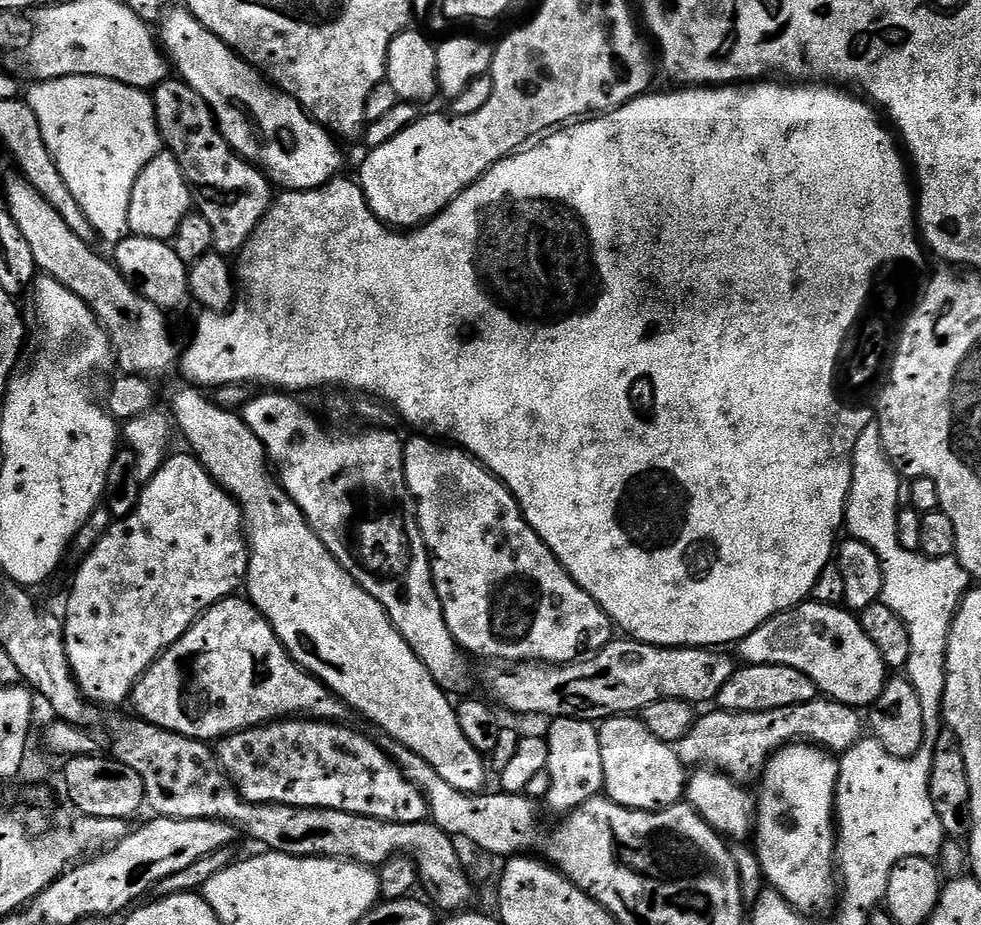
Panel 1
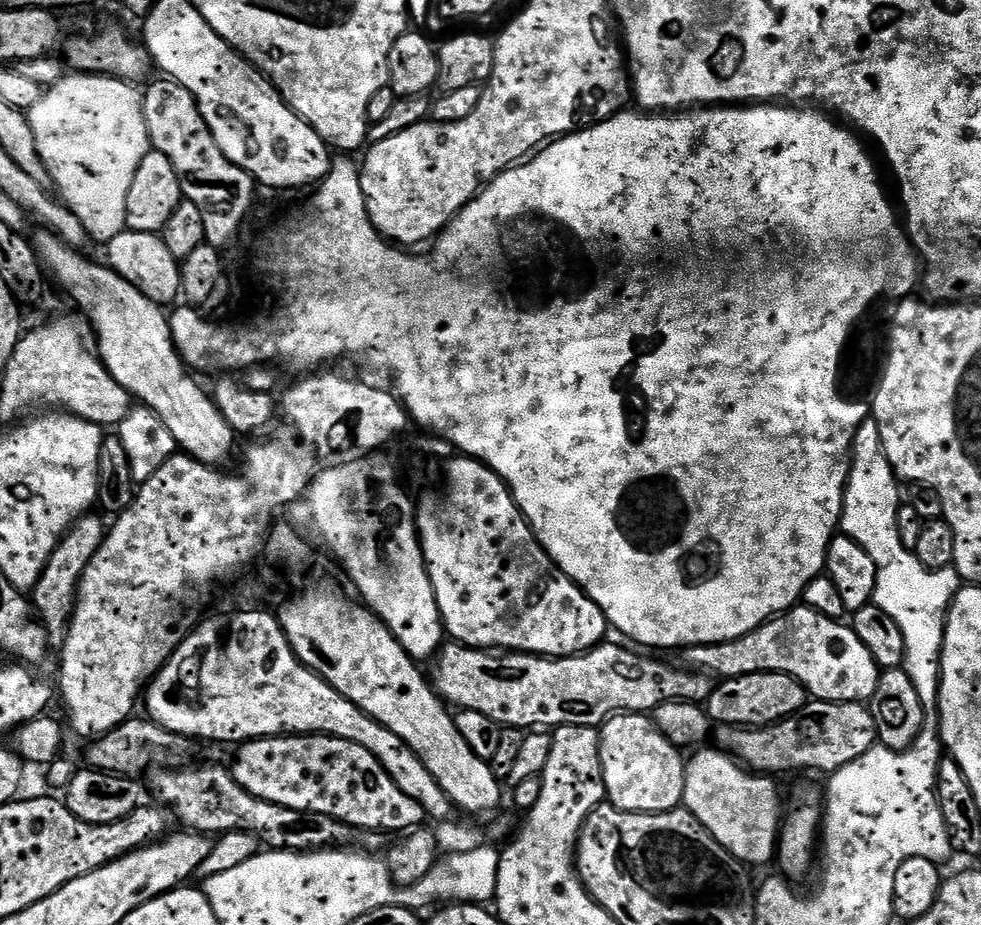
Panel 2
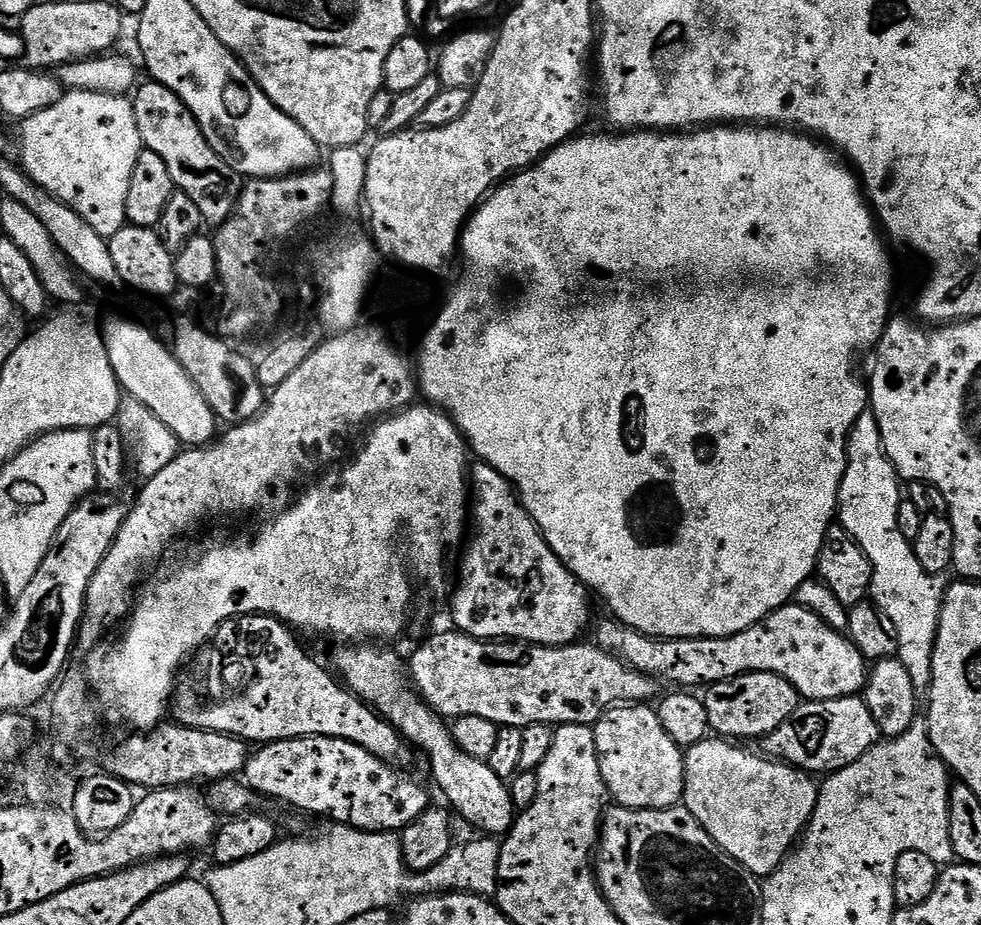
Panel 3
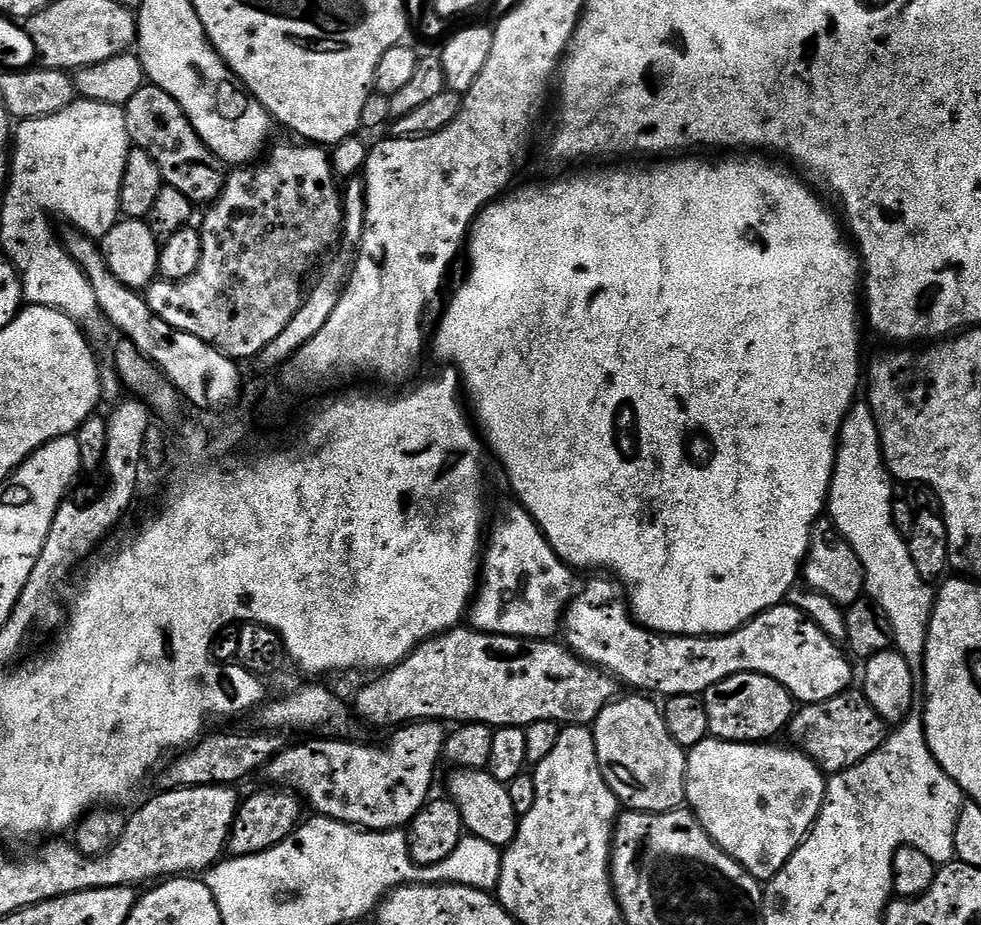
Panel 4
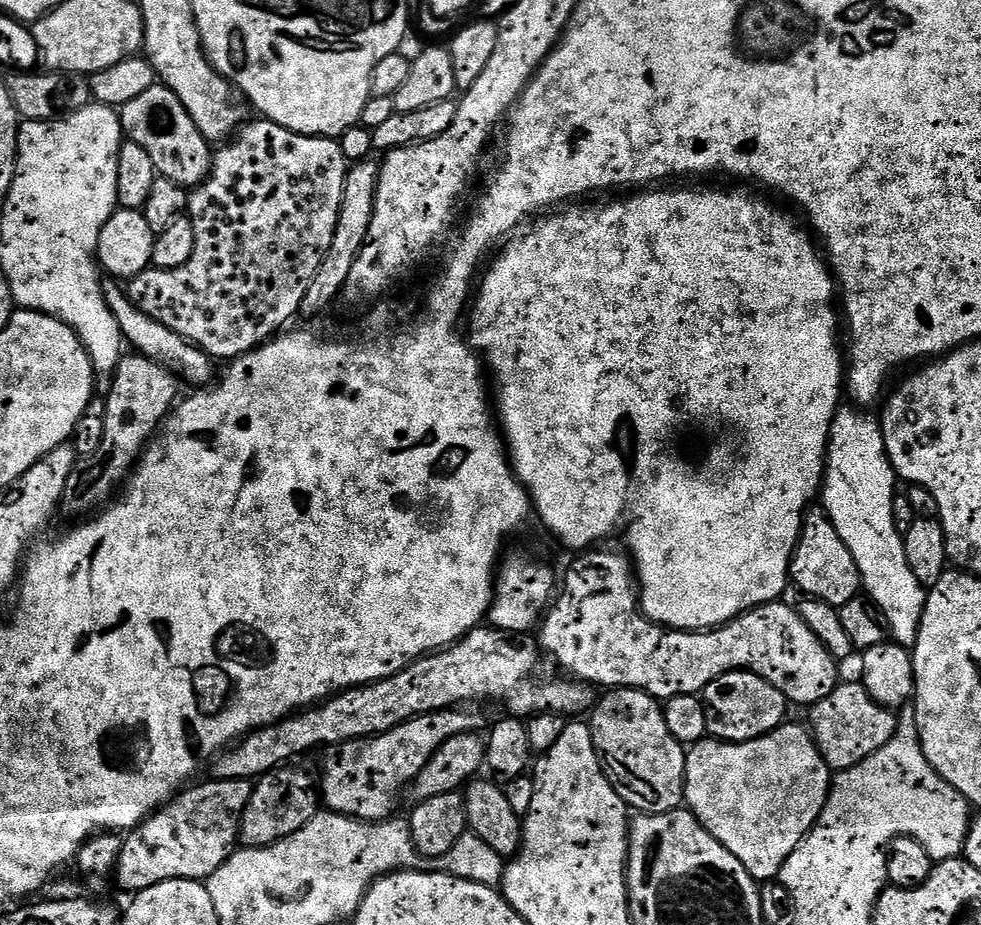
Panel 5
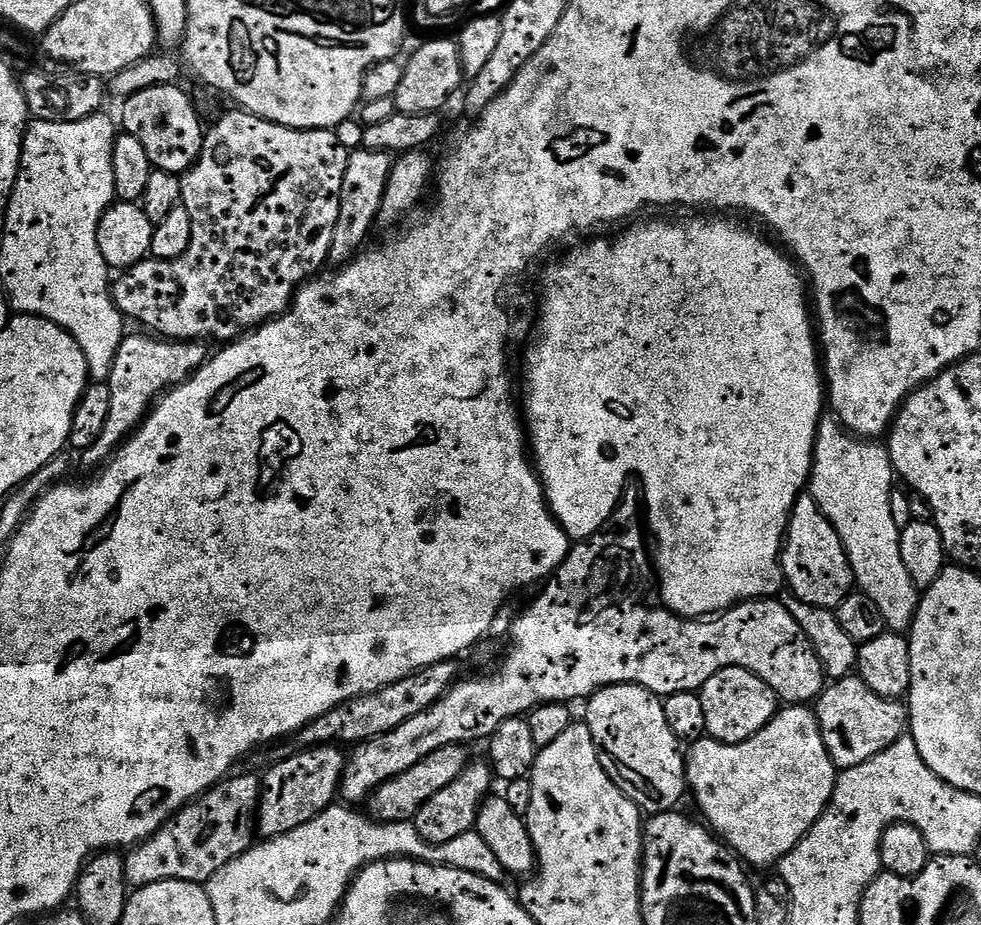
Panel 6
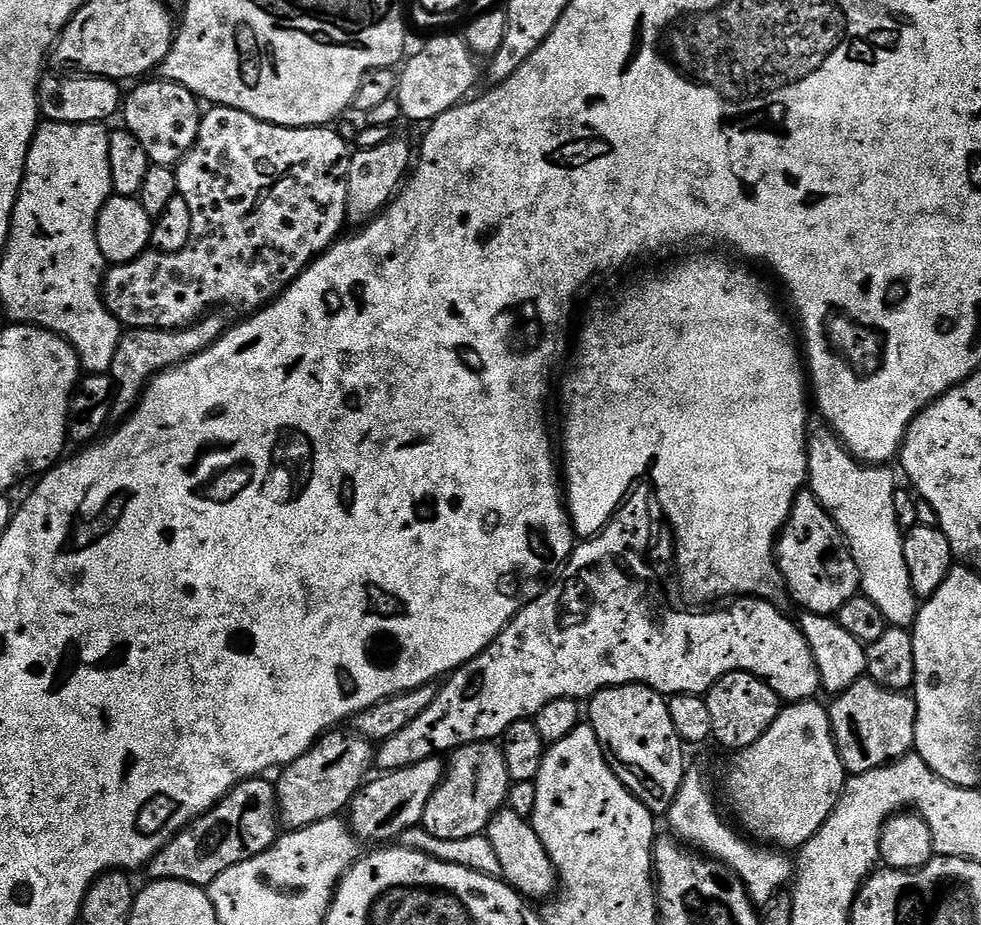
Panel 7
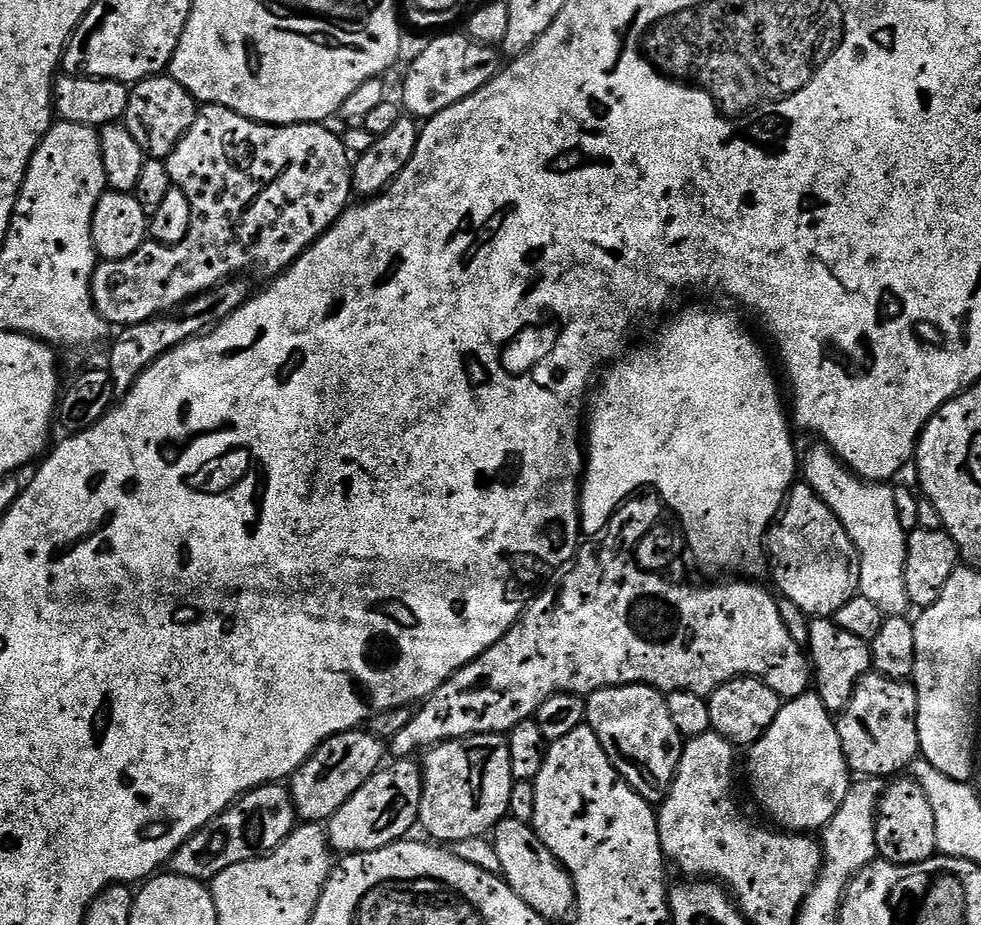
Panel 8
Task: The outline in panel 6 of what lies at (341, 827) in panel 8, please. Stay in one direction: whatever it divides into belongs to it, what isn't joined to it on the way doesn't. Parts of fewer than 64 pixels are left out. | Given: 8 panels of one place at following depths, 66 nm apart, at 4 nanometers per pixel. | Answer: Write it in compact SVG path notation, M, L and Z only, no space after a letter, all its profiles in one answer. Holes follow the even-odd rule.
M451 744L434 750L434 754L426 754L426 758L422 758L422 762L418 762L418 766L410 766L410 770L398 774L377 792L372 793L366 804L367 811L376 820L385 824L403 820L415 821L427 800L434 798L434 794L438 794L438 790L446 790L446 786L450 786L450 782L454 782L454 778L458 778L467 770L470 763L468 752L469 749L465 745Z

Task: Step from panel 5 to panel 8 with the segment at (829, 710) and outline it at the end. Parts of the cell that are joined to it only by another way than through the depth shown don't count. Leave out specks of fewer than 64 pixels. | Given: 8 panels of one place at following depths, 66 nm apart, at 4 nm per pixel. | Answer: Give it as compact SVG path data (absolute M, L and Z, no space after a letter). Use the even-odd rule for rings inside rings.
M869 670L862 678L858 678L854 694L850 698L844 711L839 713L836 720L836 729L842 742L844 757L849 769L857 772L860 778L887 778L895 777L897 774L909 767L912 761L920 756L920 743L918 742L918 694L915 683L908 680L892 680L883 676L881 672Z

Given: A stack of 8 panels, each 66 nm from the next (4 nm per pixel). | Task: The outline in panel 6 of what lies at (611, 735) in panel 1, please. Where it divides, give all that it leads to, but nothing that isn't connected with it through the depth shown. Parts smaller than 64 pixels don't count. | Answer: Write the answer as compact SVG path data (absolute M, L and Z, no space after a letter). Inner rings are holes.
M611 684L599 688L594 695L587 697L587 704L586 723L594 738L594 746L598 750L602 766L606 774L610 774L614 786L618 786L618 790L622 790L626 798L634 801L641 813L673 811L684 792L686 796L686 752L674 730L670 730L670 722L666 722L664 700L637 684Z

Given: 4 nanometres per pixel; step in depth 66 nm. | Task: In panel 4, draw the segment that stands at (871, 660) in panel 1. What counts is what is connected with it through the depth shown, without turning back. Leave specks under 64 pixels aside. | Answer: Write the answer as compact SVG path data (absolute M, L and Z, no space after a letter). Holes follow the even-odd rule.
M604 574L597 576L600 577L590 581L581 592L579 589L573 595L572 603L568 605L562 621L562 636L565 636L563 639L567 647L580 659L596 668L603 668L621 685L629 684L632 687L629 689L655 694L660 698L700 696L710 686L714 686L714 682L722 682L722 678L753 672L774 678L774 682L786 686L793 701L806 705L826 702L853 687L853 661L849 653L837 641L822 634L822 630L818 630L818 626L814 626L814 622L793 604L778 604L775 608L758 614L749 624L743 624L738 630L724 636L665 636L662 632L653 632L637 623L622 595L621 585L615 579Z

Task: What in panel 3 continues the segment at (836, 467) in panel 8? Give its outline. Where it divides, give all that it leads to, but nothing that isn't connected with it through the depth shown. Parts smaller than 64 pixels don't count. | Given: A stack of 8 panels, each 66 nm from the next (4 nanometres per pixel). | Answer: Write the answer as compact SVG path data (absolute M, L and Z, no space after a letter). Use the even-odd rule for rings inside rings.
M865 410L858 418L848 436L848 465L840 487L840 502L838 505L838 520L844 529L862 546L866 558L872 563L871 599L890 617L890 622L898 630L898 659L906 671L910 673L910 682L914 682L917 693L927 693L932 684L932 659L936 644L936 631L940 621L940 611L944 605L946 580L944 576L931 576L918 563L910 541L902 538L902 530L898 530L898 496L901 477L896 475L895 466L888 461L884 453L884 443L880 437L880 427L872 411Z

